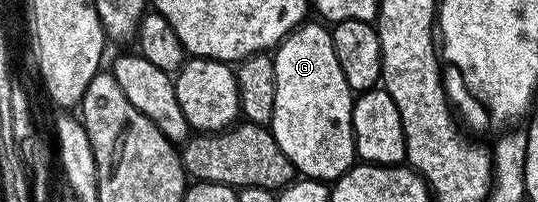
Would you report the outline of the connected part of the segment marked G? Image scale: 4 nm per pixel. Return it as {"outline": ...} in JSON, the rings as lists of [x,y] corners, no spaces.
{"outline":[[[311,22],[296,27],[274,48],[277,101],[273,101],[269,126],[281,153],[289,157],[300,176],[334,181],[357,163],[353,133],[356,96],[341,73],[330,30],[322,22]]]}

